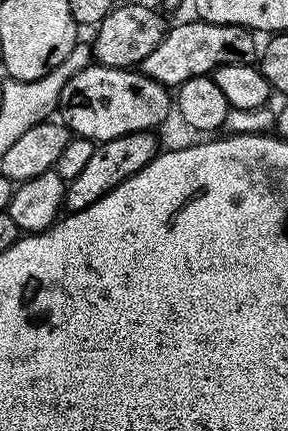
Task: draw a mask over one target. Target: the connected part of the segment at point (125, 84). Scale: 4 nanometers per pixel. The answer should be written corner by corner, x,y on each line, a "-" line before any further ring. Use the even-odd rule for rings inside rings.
91,63
64,83
64,91
58,96
57,112
62,113
61,120
71,134
101,143
120,139
120,135
157,130
157,125
172,113
172,93
167,86
148,79
148,75
137,68
113,69

